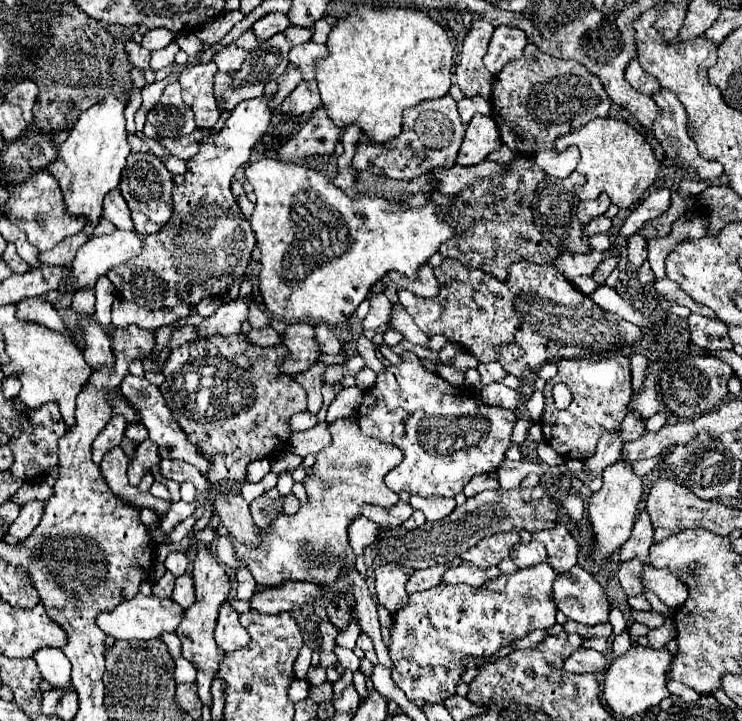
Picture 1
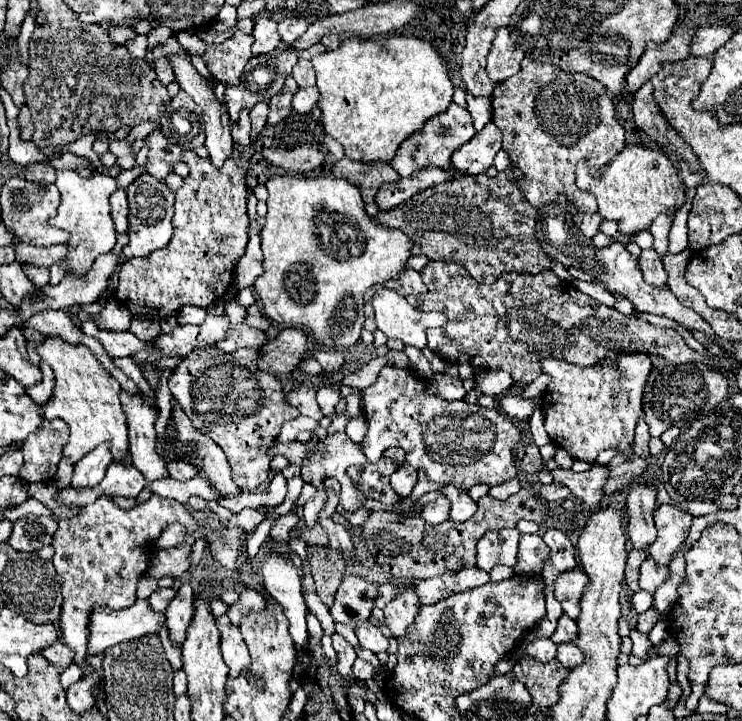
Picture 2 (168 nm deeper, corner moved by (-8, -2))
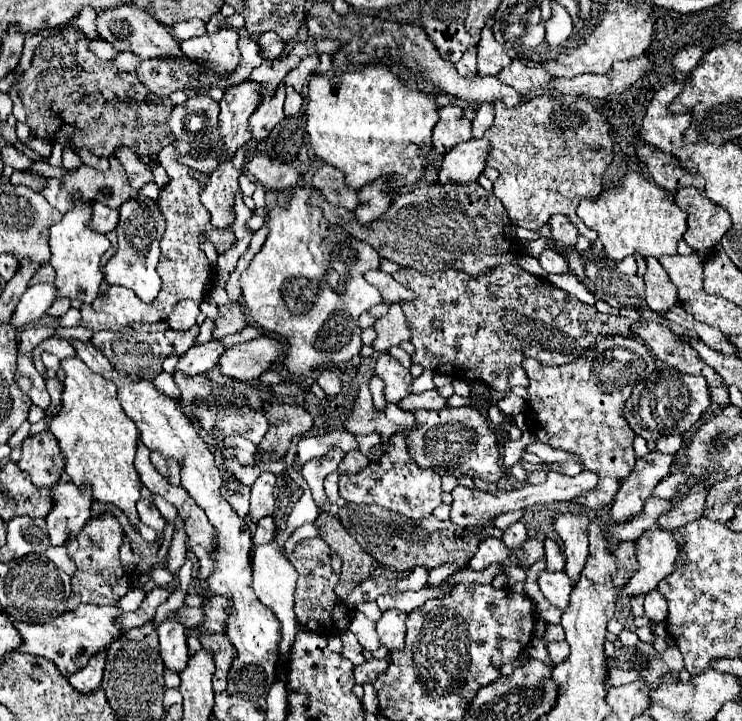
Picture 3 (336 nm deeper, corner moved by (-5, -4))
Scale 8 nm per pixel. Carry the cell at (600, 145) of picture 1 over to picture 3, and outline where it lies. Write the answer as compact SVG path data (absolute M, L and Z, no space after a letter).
M626 173L616 185L602 189L596 199L582 199L576 213L598 233L606 255L614 261L634 253L642 257L676 255L676 243L686 229L686 213L678 209L674 197L638 173Z

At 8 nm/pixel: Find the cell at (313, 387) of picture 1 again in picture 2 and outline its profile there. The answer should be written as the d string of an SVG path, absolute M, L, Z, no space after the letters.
M303 385L303 387L295 389L295 391L291 391L291 393L287 395L287 403L293 405L293 407L297 407L301 415L313 417L313 419L317 419L317 421L323 417L321 409L319 409L319 405L317 405L317 401L315 401L315 389L311 389L311 387L305 387L305 385Z

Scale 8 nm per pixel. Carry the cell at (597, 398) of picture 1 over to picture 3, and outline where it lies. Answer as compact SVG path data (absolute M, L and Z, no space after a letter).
M600 337L600 341L596 341L596 345L592 345L592 349L584 353L584 357L580 357L580 361L572 361L564 367L548 367L536 359L524 359L524 369L530 379L530 387L528 387L530 409L526 413L530 431L538 435L538 441L542 443L548 443L552 447L558 447L570 453L578 453L584 469L600 473L600 481L596 489L592 489L592 493L584 493L584 497L578 497L576 503L590 509L600 509L608 505L614 499L620 487L620 481L628 477L628 473L634 469L634 463L636 463L634 449L632 449L634 431L630 429L624 417L624 401L632 395L634 387L656 369L650 349L646 347L644 341L632 339L632 337Z

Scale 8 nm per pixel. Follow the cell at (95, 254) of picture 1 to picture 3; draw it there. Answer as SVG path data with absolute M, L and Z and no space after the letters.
M38 283L26 289L26 293L20 297L18 311L12 313L10 325L14 329L20 329L26 323L34 323L40 317L46 315L48 307L56 301L56 287L50 283Z

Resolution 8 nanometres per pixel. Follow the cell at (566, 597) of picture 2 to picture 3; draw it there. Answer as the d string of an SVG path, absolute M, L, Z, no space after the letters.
M544 571L538 577L538 585L540 585L540 591L544 593L544 597L554 607L558 607L562 611L568 609L568 599L570 599L570 593L574 589L574 581L568 577L566 571L558 571L558 573Z

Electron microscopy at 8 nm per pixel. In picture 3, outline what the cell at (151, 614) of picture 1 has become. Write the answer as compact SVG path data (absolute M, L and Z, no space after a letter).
M78 605L76 611L64 611L52 623L28 625L28 623L14 621L14 625L20 627L20 635L24 637L24 643L20 645L18 651L50 659L64 677L70 677L72 673L80 671L90 661L92 655L104 651L112 641L120 639L122 629L116 625L118 615L122 615L122 609L118 607Z

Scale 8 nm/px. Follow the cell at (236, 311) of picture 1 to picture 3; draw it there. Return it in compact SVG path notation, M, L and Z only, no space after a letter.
M200 325L190 327L188 331L174 331L174 329L166 329L166 331L156 331L156 333L146 333L146 331L134 331L134 329L120 329L120 331L102 331L102 333L94 333L92 335L92 345L96 349L100 349L108 361L112 363L112 367L122 373L132 377L134 381L140 379L148 379L152 381L162 367L162 361L168 355L184 355L190 347L196 345L196 337L200 333Z

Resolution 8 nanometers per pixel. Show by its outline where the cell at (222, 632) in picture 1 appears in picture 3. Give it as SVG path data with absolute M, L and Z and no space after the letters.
M216 633L202 635L200 641L202 641L202 647L204 647L204 649L208 649L208 651L214 653L216 673L214 673L214 677L212 677L212 683L214 683L214 691L220 693L220 691L224 691L226 685L228 685L228 671L230 671L232 659L234 659L234 655L236 655L236 649L234 649L234 645L230 643L228 637L216 635Z

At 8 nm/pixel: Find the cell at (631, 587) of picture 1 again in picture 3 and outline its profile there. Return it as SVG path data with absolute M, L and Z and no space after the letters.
M624 541L618 547L614 547L614 553L618 557L618 571L614 575L614 585L618 589L622 589L630 577L636 573L638 569L638 559L636 559L636 541Z

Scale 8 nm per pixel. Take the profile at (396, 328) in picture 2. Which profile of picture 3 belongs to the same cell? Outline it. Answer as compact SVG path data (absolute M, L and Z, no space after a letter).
M390 305L388 313L384 317L380 317L372 327L378 335L376 341L372 343L372 347L380 353L384 353L392 345L410 341L410 327L406 323L406 317L404 317L404 311L400 305Z

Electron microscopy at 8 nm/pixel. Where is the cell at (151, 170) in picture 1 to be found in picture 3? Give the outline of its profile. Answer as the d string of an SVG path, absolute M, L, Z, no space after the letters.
M130 199L120 205L120 221L118 221L118 251L104 267L104 277L110 285L122 285L132 289L140 299L152 303L156 293L160 291L160 275L156 265L160 261L160 241L166 229L164 213L160 211L158 201L154 199Z

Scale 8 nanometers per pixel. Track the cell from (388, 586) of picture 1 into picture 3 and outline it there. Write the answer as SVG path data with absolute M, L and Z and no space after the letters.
M388 609L388 611L382 613L382 617L376 623L376 631L380 635L380 643L384 647L388 647L390 651L404 647L404 637L406 637L404 619L406 619L404 613Z

